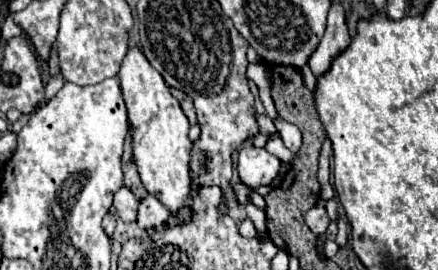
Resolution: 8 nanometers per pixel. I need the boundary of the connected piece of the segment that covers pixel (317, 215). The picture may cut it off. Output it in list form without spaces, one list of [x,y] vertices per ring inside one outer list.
[[[312,207],[312,209],[304,215],[304,221],[306,221],[306,225],[310,227],[310,231],[312,231],[314,235],[324,235],[324,231],[326,231],[326,227],[328,227],[328,223],[330,223],[324,207]]]

